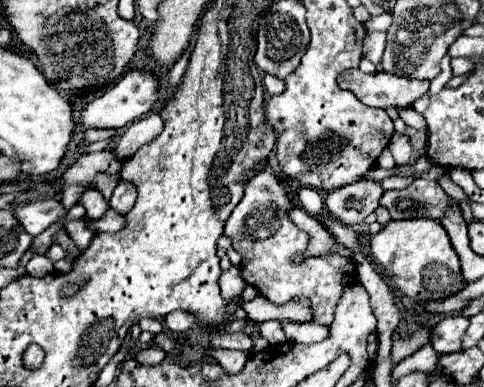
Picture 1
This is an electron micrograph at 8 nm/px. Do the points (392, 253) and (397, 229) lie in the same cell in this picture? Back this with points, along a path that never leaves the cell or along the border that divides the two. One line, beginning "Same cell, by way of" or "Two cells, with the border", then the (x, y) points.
Same cell, by way of (392, 241)

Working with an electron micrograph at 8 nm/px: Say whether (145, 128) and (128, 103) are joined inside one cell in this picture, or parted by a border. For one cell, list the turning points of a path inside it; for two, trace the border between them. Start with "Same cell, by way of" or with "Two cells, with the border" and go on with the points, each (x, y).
Two cells, with the border (119, 133), (121, 130), (129, 127), (135, 120), (150, 113)

